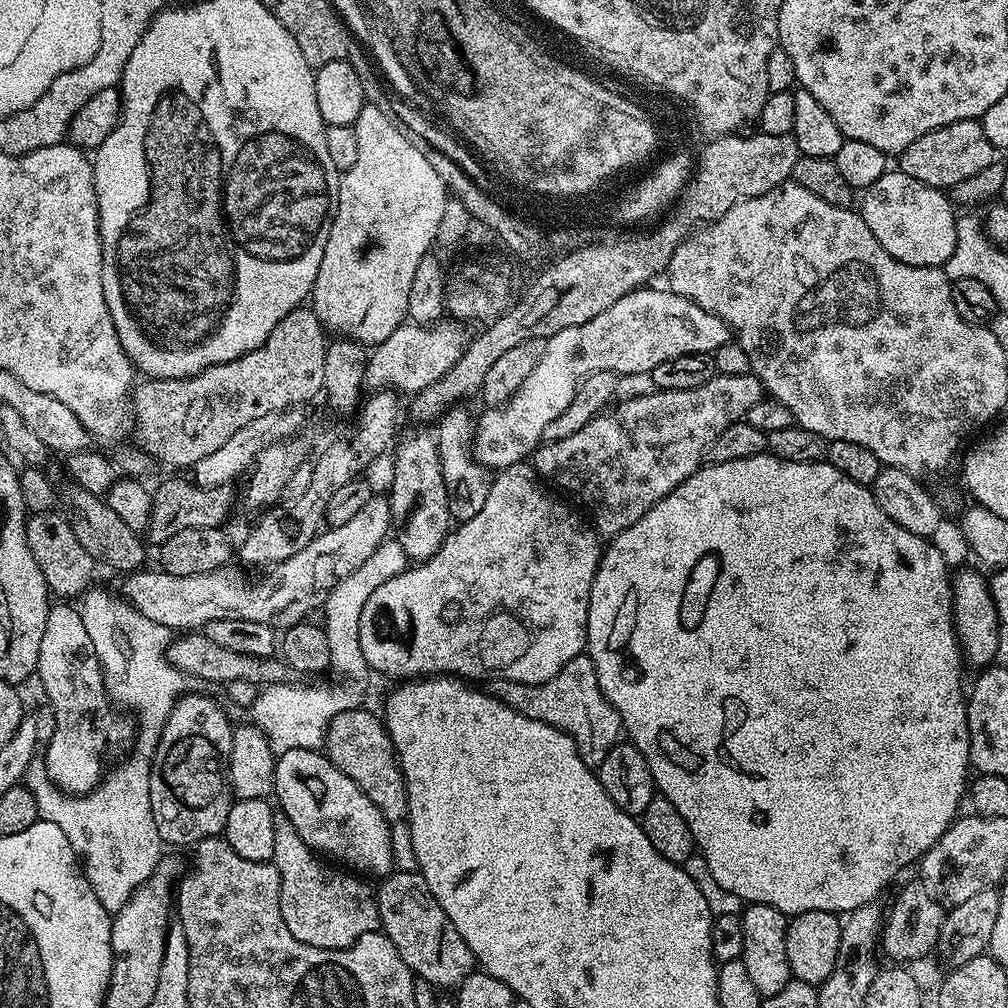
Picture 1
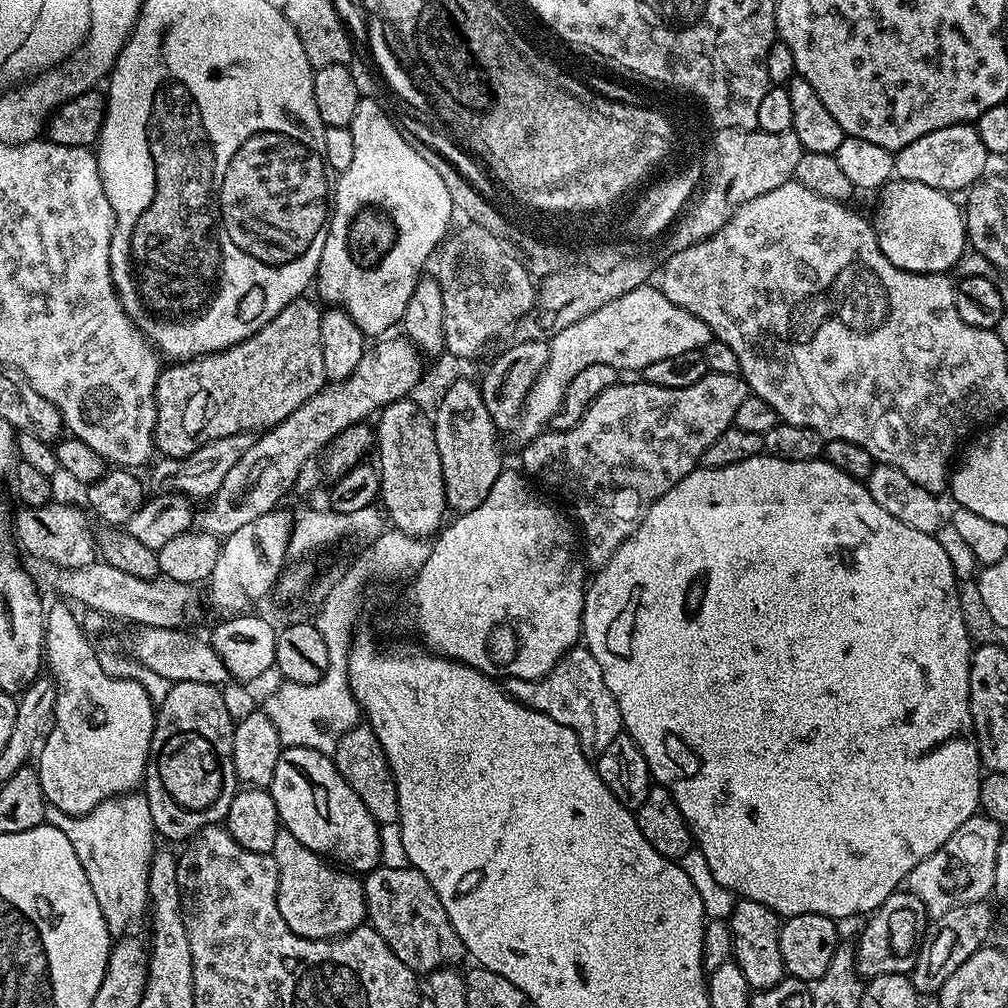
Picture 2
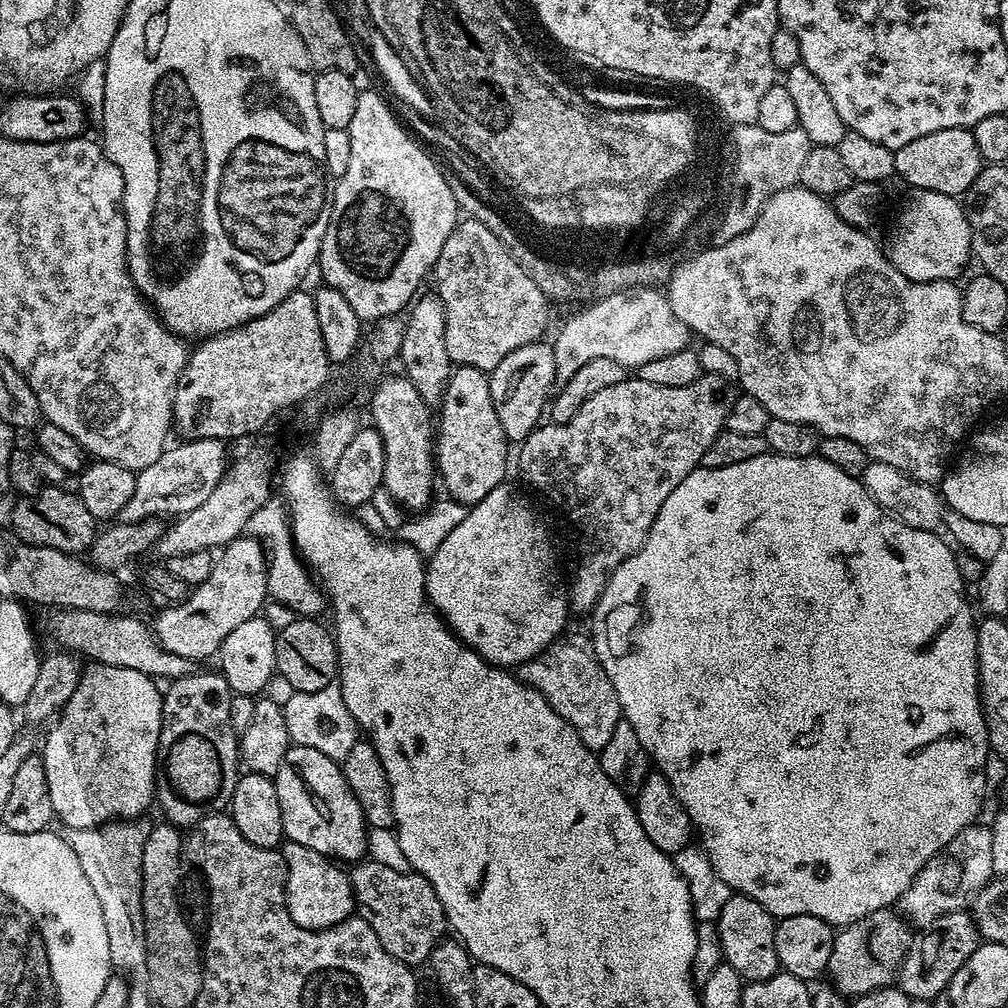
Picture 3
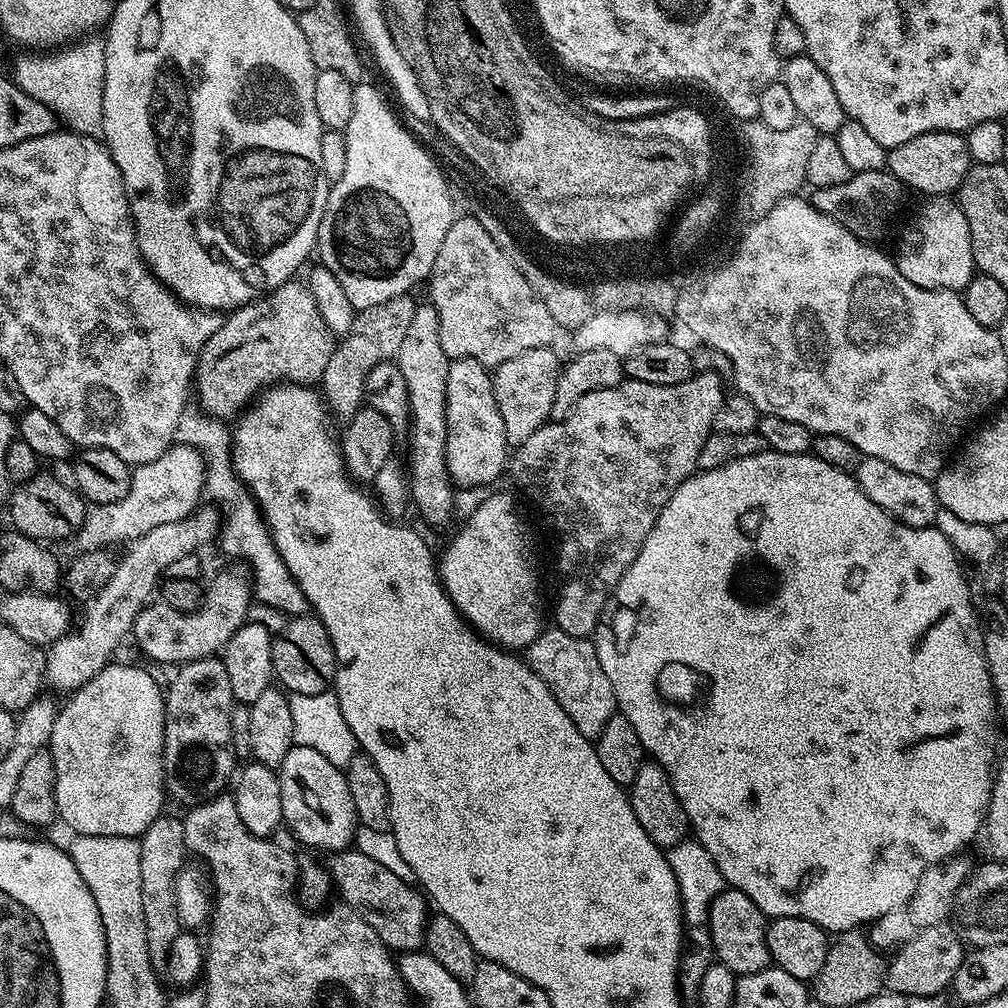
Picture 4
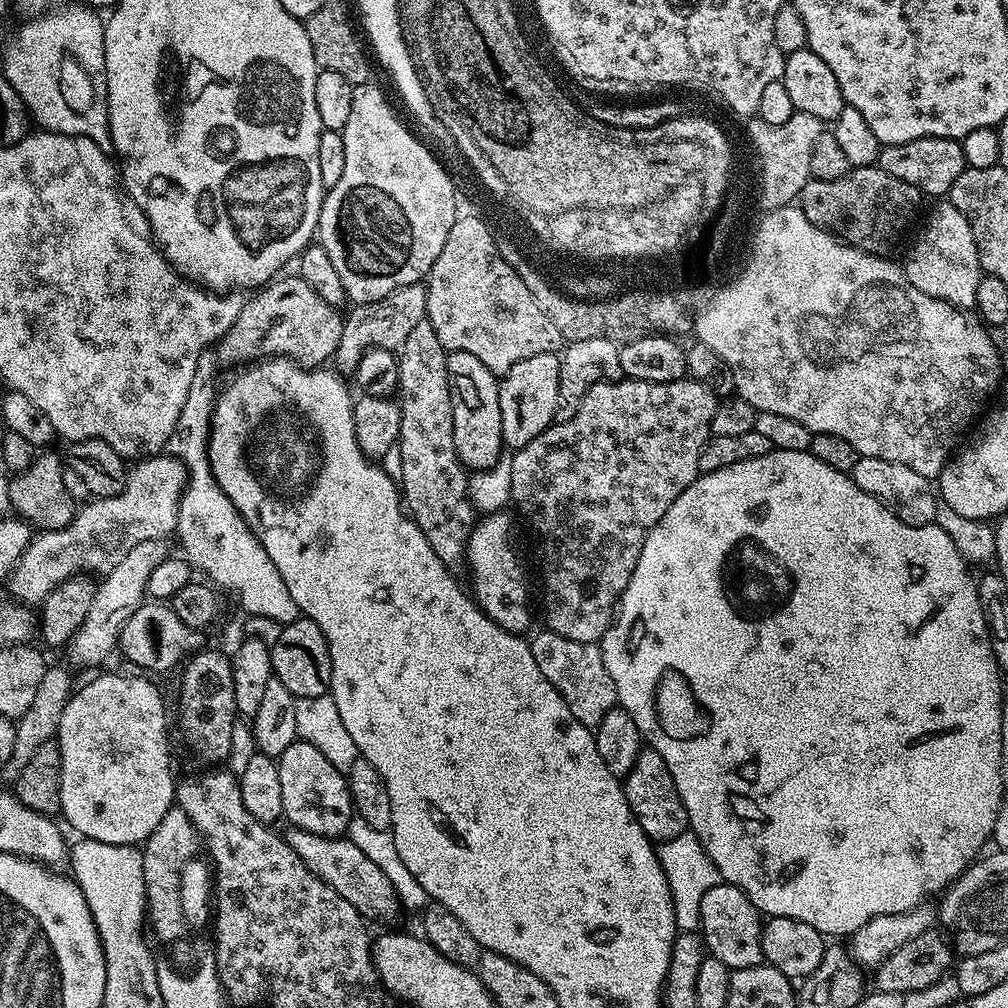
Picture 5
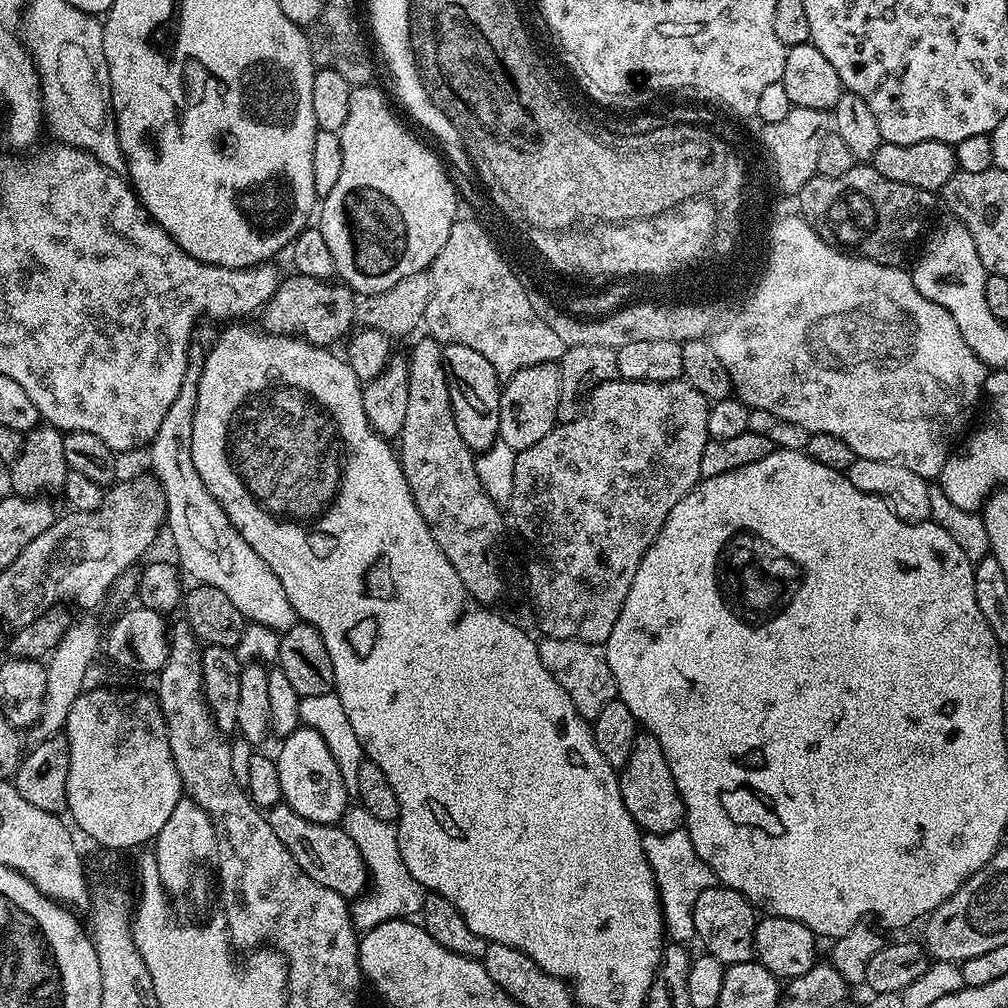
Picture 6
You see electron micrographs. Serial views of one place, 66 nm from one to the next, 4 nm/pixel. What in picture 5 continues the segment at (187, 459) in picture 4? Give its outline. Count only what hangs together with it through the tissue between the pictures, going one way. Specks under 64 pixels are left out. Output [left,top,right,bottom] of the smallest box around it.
[6,454,188,606]

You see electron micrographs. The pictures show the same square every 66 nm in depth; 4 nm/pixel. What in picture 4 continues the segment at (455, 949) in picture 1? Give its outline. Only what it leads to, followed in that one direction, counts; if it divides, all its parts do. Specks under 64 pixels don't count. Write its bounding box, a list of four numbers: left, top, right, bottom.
[326,850,430,954]

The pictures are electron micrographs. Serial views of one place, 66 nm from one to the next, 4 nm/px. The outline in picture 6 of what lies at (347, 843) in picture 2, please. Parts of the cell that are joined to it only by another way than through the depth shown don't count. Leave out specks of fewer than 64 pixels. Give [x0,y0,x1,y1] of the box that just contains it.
[274,727,350,824]

